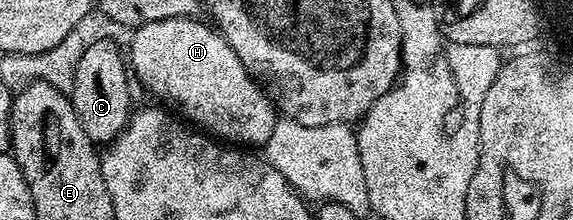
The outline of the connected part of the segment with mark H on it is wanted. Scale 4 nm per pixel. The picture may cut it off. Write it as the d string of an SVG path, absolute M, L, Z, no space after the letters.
M166 18L135 29L130 41L131 71L152 96L177 104L207 135L232 146L262 146L274 131L277 109L219 31L200 22L196 18Z

